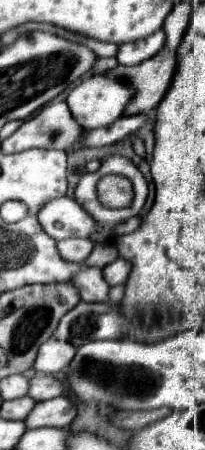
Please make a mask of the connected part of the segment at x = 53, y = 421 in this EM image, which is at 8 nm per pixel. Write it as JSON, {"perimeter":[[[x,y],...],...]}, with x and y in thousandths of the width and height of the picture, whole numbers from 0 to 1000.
{"perimeter":[[[302,878],[273,887],[234,887],[185,896],[156,918],[127,927],[127,949],[176,953],[176,949],[341,949],[341,940],[371,927],[371,896]]]}

